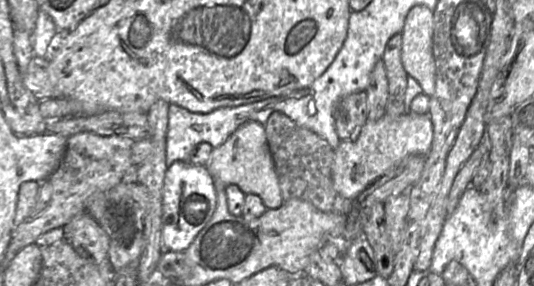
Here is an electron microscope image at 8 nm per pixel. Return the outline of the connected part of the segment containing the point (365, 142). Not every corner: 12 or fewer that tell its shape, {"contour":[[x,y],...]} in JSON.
{"contour":[[429,114],[366,120],[334,150],[333,186],[355,199],[409,156],[426,156]]}

